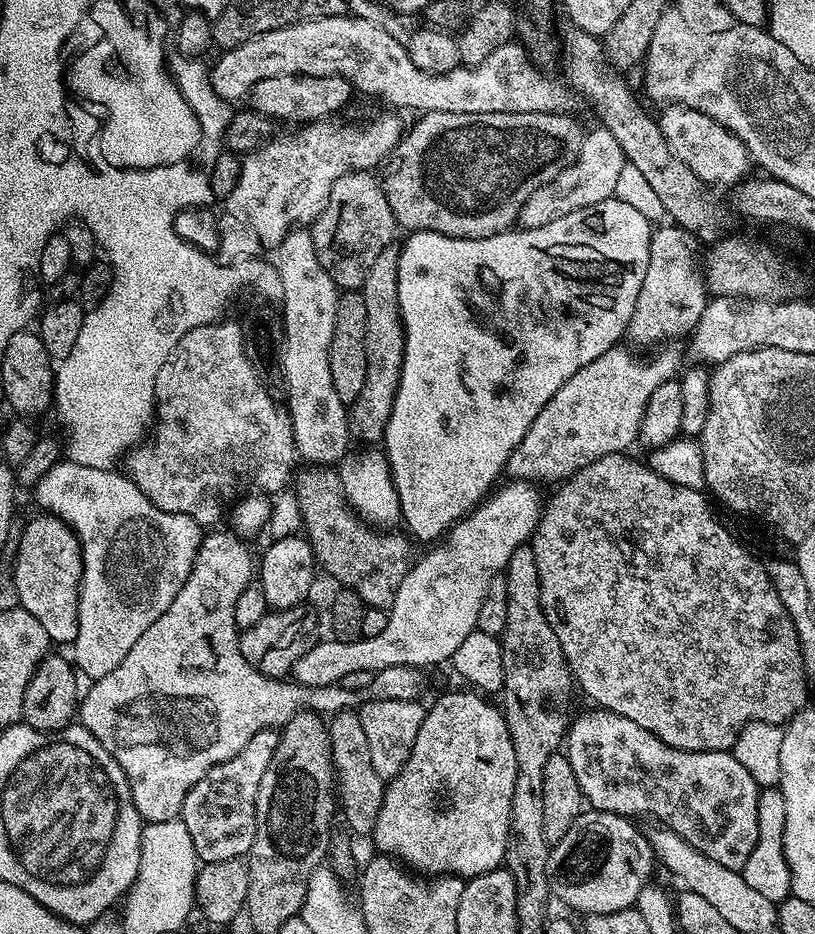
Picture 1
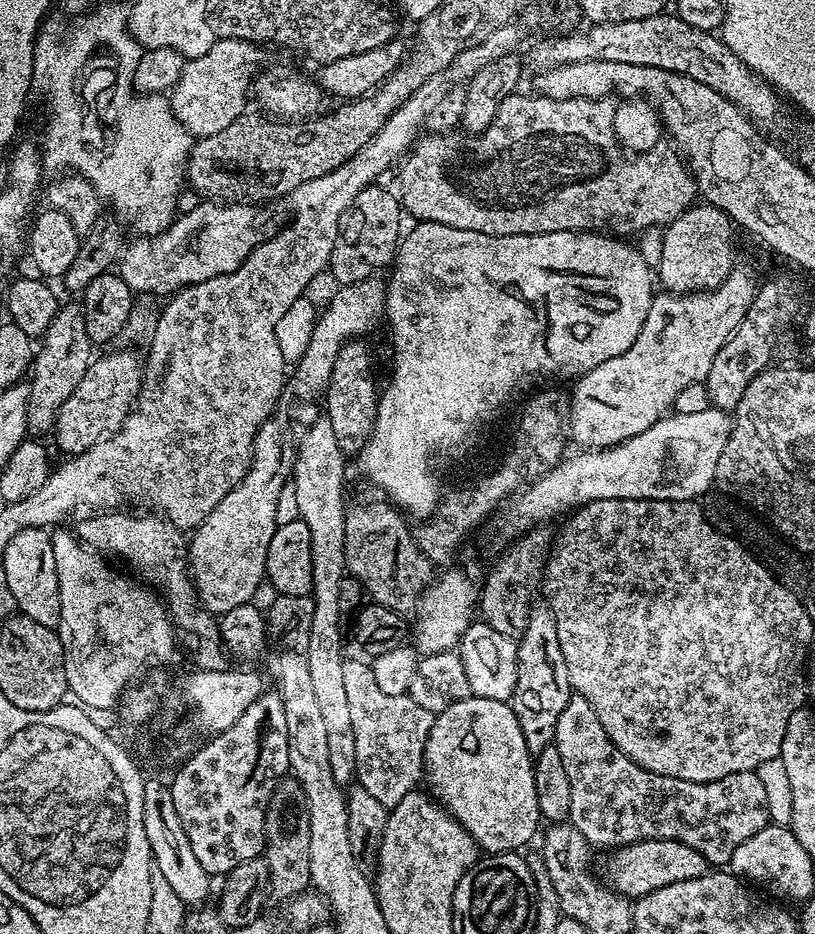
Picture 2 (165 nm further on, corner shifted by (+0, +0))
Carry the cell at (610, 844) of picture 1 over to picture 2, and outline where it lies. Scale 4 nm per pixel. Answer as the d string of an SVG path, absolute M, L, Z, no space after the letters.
M643 840L627 844L615 849L608 860L607 883L615 890L629 898L639 898L654 890L662 890L662 886L670 886L674 882L686 882L690 878L702 878L709 872L708 859L694 846L686 846L686 842L677 840Z

